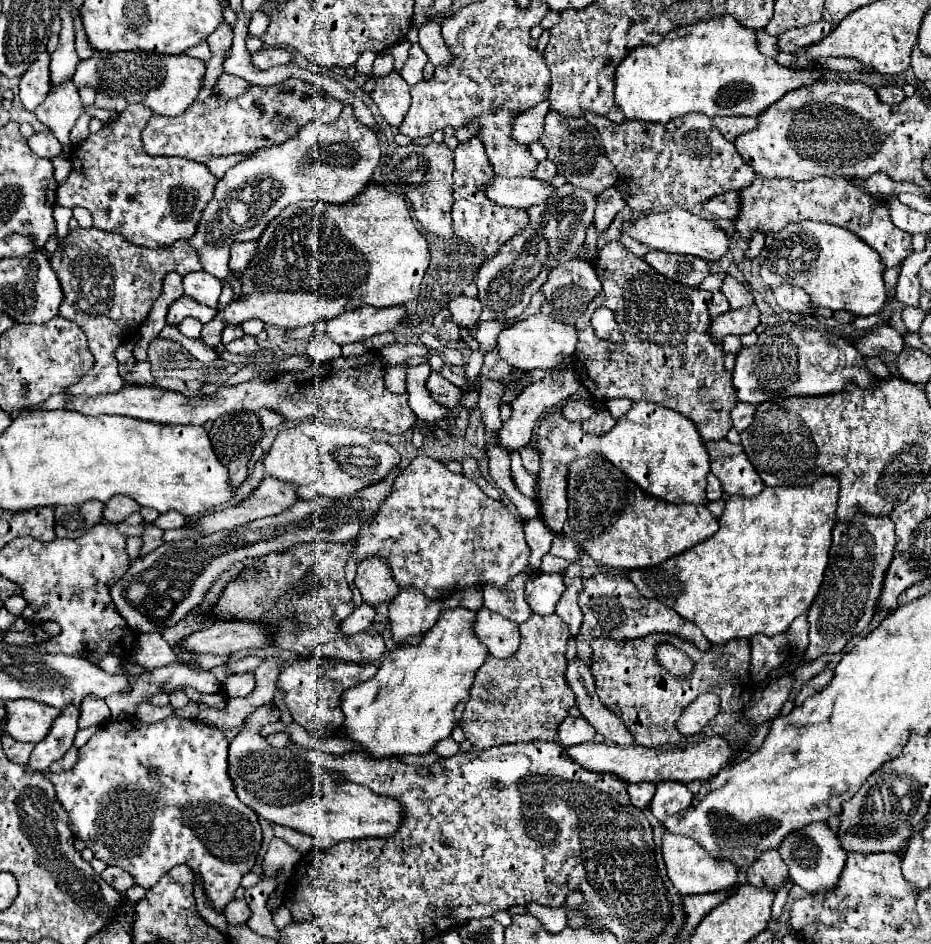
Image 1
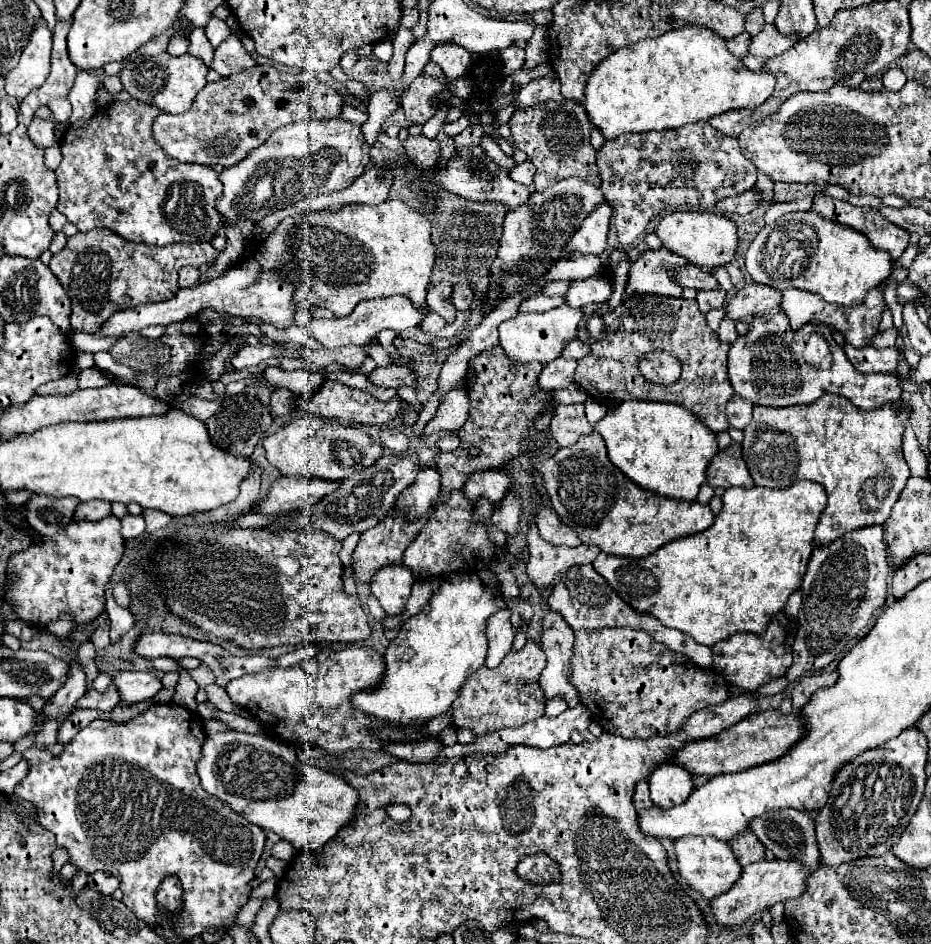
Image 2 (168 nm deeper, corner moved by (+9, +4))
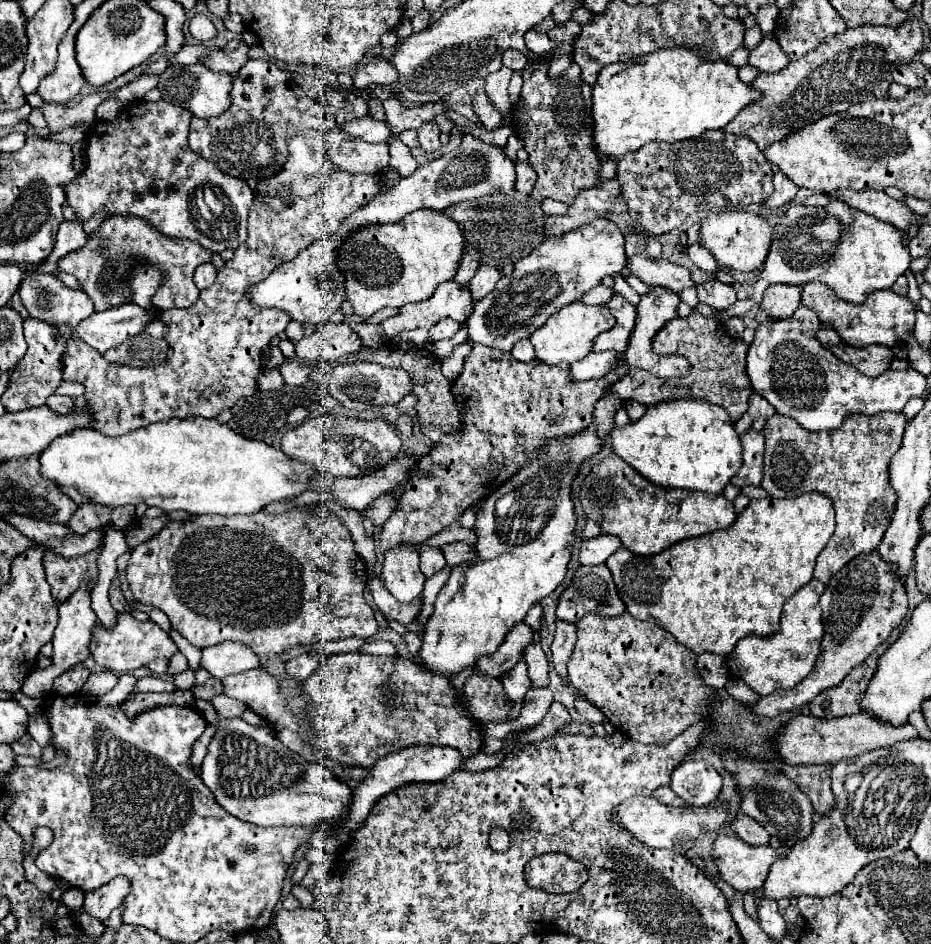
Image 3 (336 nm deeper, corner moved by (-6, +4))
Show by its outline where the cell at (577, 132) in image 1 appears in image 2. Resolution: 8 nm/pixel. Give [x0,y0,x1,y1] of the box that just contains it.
[509,100,601,192]

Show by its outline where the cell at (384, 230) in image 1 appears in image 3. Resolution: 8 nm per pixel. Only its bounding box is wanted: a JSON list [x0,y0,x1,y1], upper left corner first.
[336,210,464,318]

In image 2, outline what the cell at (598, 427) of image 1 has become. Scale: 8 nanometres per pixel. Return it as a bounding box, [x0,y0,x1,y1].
[533,432,715,556]

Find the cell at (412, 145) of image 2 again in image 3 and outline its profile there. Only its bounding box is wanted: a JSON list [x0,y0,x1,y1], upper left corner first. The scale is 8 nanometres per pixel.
[418,122,440,152]

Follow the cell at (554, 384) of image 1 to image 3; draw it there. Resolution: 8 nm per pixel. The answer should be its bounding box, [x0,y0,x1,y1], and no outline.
[570,352,616,382]

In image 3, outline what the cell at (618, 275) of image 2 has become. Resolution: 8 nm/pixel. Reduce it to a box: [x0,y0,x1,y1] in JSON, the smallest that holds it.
[530,302,616,364]

